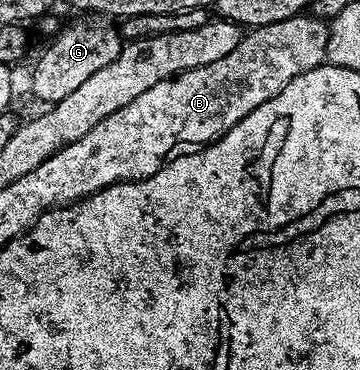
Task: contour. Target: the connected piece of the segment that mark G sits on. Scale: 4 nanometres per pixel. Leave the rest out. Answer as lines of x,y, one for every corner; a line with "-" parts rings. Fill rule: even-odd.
82,17
79,23
70,23
62,32
59,30
53,36
55,39
51,41
50,48
39,57
30,83
34,86
35,97
43,99
43,104
53,105
64,101
64,97
84,85
92,73
100,73
104,65
112,65
112,61
120,57
124,40
119,28
109,27
106,23
93,23
90,19
93,18

